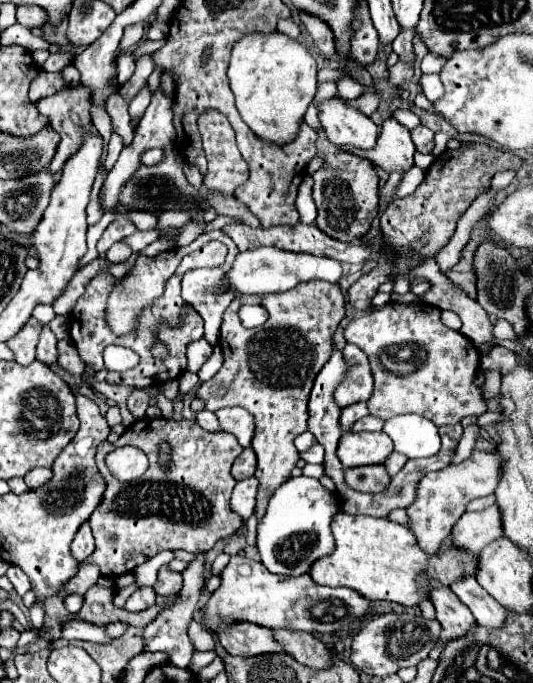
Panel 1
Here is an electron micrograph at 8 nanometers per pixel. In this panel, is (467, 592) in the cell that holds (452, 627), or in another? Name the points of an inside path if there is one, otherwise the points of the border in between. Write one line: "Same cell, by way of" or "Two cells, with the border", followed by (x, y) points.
Two cells, with the border (450, 587), (451, 591), (453, 591), (453, 593), (455, 593), (455, 595), (457, 595), (457, 597), (470, 609), (470, 612), (476, 619), (476, 624)

